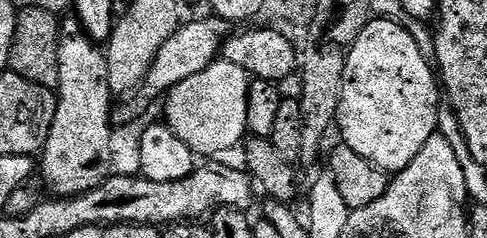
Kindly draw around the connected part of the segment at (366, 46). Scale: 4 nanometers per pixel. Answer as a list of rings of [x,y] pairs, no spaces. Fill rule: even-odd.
[[[382,16],[376,17],[367,23],[361,36],[357,36],[353,48],[347,53],[337,115],[337,130],[339,126],[340,132],[343,133],[342,145],[347,146],[356,157],[384,172],[403,170],[436,133],[435,105],[438,104],[439,98],[441,102],[436,71],[419,50],[413,36],[409,36],[409,32],[401,28],[398,22]]]

